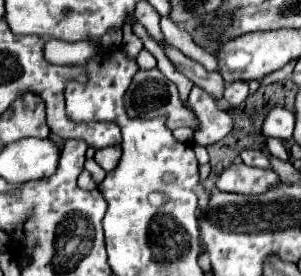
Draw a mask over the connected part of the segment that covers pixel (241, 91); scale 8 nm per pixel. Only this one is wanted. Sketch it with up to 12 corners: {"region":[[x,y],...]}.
{"region":[[247,82],[225,86],[223,100],[239,108],[249,96]]}

